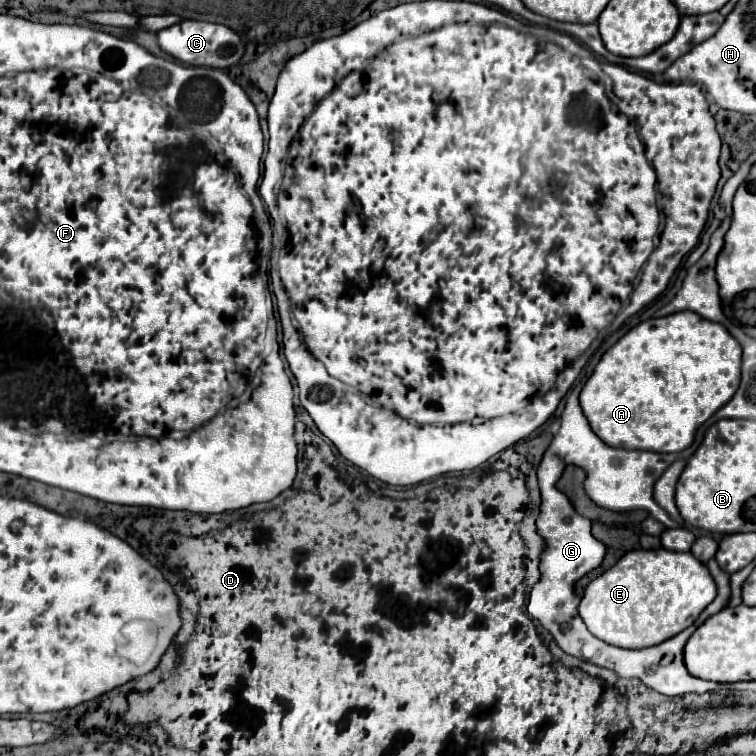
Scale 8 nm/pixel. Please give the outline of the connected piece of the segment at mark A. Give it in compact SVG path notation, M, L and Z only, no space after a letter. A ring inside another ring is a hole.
M676 312L664 318L652 318L628 334L624 334L612 348L604 352L580 392L580 406L592 430L614 448L652 450L652 452L680 452L694 442L696 430L718 408L722 408L740 386L740 342L716 322L700 318L694 312Z

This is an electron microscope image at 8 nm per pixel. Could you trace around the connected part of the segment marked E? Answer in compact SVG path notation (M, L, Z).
M640 548L640 550L626 552L610 570L606 570L602 576L598 576L586 586L586 594L580 602L580 618L584 620L586 628L606 644L624 640L624 642L616 642L616 646L648 648L688 628L714 598L716 598L716 584L708 568L700 560L696 560L690 552L672 552L664 548L656 548L656 550Z

